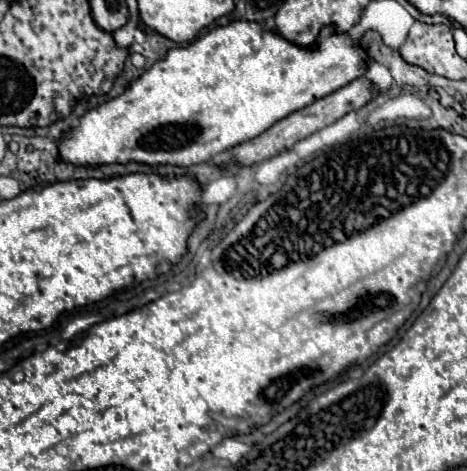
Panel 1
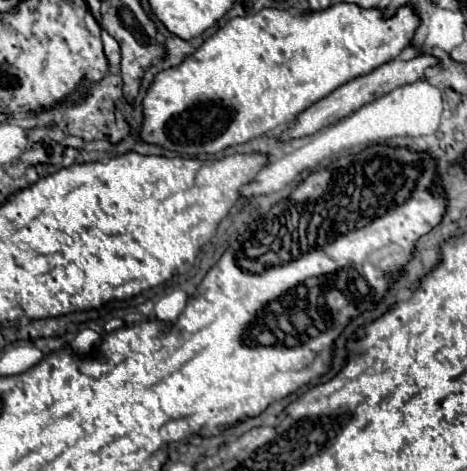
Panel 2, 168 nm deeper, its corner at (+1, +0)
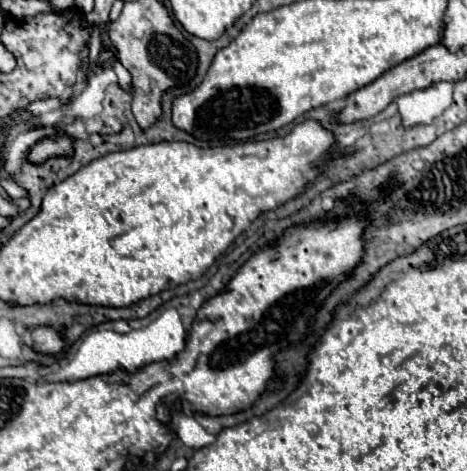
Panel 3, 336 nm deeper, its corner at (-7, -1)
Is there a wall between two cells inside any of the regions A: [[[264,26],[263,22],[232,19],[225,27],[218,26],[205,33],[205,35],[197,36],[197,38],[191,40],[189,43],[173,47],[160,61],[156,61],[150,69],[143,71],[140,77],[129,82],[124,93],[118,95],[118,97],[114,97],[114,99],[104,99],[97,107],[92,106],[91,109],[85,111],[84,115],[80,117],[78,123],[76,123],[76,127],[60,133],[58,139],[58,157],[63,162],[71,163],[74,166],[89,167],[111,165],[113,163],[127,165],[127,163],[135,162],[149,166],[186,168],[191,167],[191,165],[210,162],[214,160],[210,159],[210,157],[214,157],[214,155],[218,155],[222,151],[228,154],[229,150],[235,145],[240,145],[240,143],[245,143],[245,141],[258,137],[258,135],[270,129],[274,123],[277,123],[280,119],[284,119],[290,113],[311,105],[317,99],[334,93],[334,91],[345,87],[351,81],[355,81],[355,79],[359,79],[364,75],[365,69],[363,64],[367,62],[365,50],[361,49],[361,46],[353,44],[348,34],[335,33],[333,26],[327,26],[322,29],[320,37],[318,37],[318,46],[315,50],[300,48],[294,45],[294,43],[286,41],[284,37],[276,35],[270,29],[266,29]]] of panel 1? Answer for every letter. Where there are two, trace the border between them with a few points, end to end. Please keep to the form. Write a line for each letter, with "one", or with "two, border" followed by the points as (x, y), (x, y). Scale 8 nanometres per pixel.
A: one

